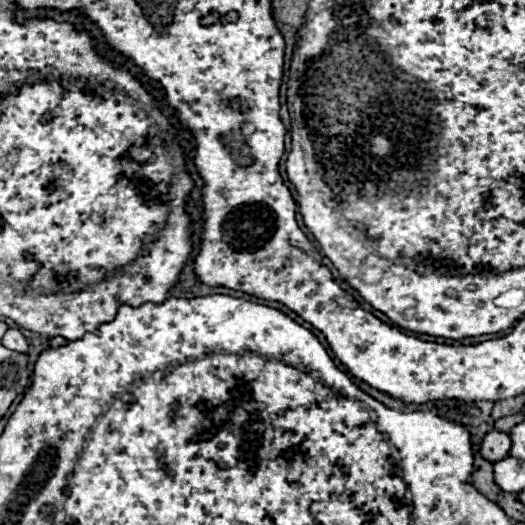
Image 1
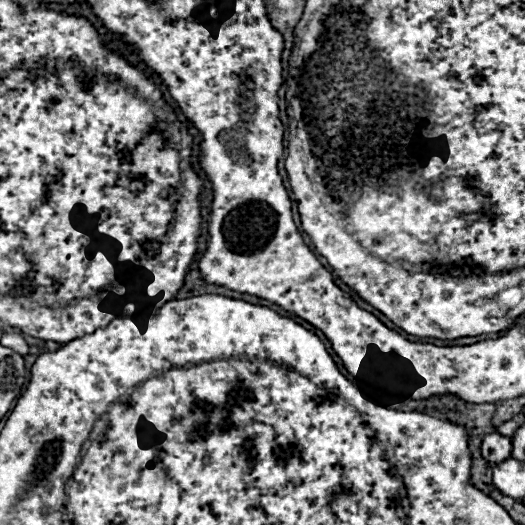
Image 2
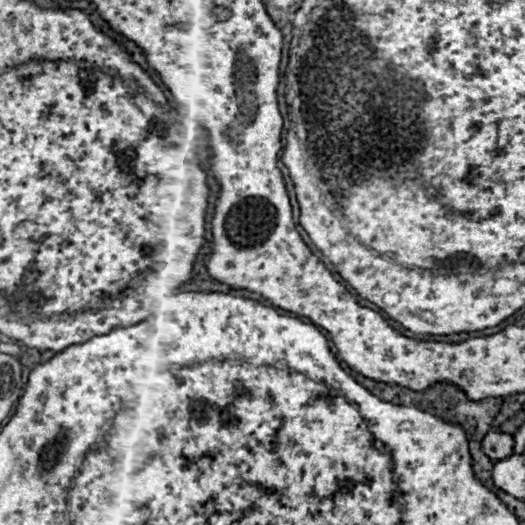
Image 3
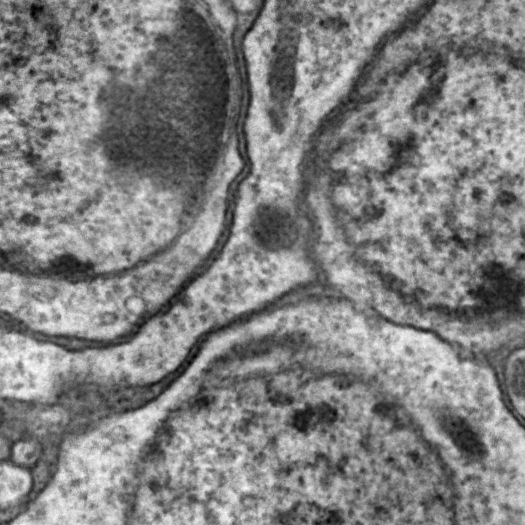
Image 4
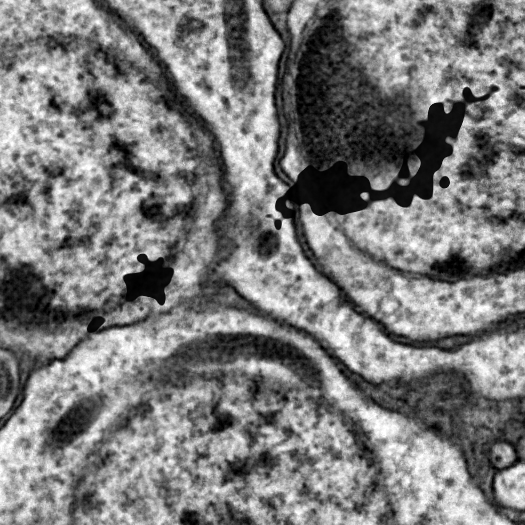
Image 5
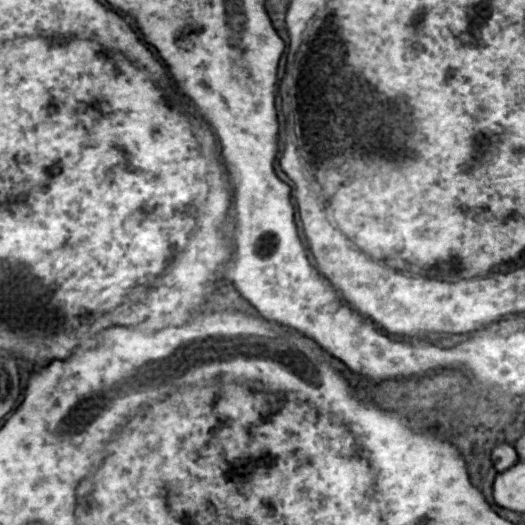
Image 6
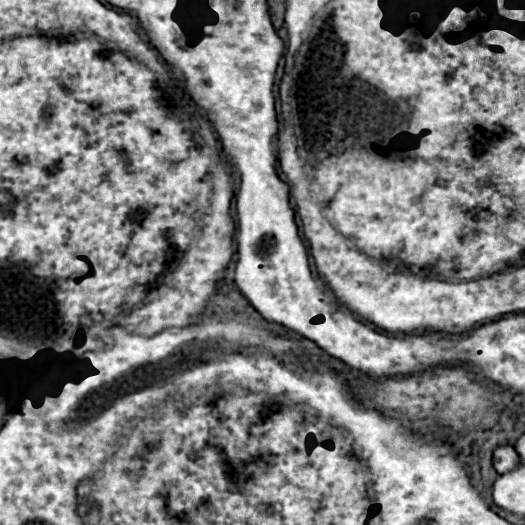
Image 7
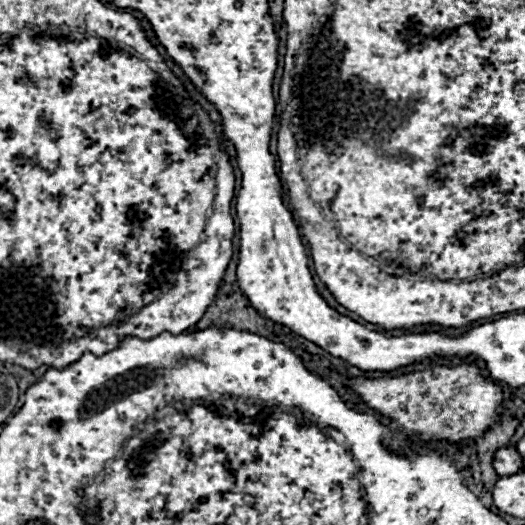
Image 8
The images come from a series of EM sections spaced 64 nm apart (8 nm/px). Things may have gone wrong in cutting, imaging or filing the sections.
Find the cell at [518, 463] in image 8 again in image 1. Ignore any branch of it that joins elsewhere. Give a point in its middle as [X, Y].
[496, 446]

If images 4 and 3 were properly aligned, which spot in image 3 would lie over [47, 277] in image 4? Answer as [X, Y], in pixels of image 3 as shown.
[478, 272]

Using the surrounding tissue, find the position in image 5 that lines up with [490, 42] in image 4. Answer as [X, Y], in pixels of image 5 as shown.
[34, 42]

